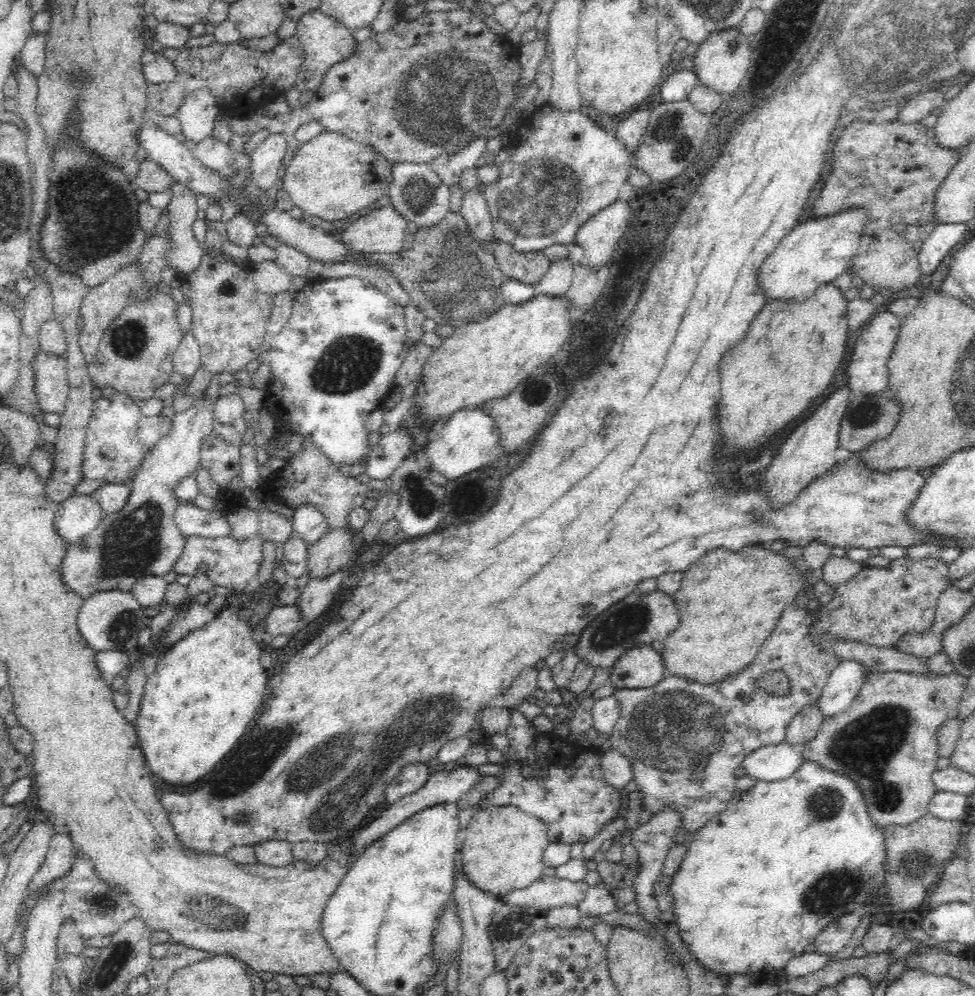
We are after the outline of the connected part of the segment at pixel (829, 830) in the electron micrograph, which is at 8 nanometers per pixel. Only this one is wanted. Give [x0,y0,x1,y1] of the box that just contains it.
[667,759,887,980]

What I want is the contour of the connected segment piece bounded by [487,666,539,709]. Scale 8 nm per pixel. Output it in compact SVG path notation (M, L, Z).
M534 666L522 670L513 680L505 695L502 693L500 696L492 699L487 706L504 706L510 709L526 701L528 696L537 694L539 692L536 685L536 682L538 682L538 671Z

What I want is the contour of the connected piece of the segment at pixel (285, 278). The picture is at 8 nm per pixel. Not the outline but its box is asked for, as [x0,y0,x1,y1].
[251,261,292,295]

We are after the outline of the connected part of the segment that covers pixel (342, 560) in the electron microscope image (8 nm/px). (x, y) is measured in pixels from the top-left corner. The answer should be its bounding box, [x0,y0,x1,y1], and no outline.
[307,528,356,578]

